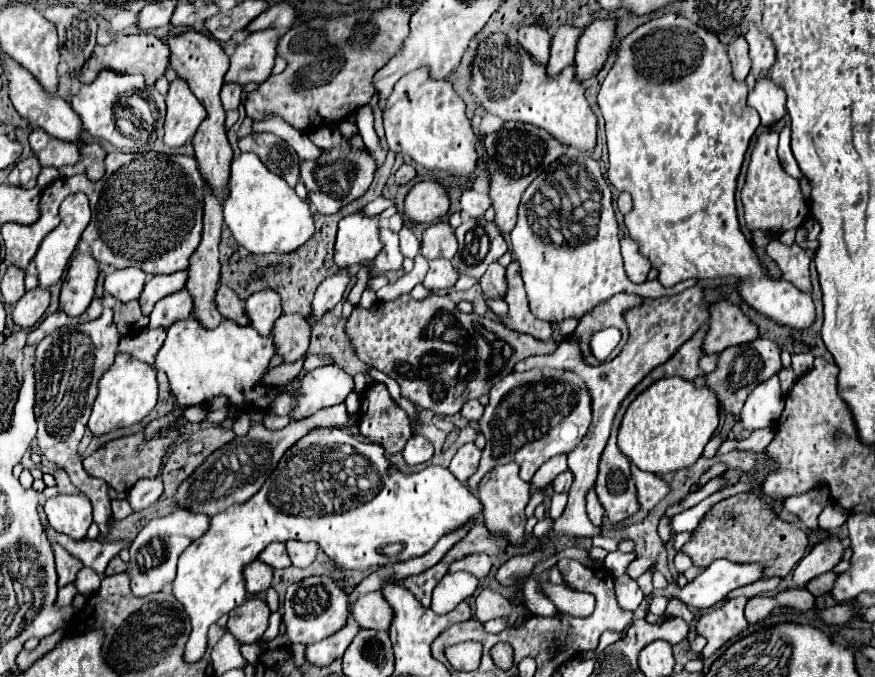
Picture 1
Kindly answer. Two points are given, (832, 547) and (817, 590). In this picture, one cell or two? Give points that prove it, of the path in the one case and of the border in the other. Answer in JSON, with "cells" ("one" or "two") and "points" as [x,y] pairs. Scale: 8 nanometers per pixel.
{"cells":"two","points":[[806,588],[807,583],[809,583],[809,581],[812,581],[815,577],[818,577],[819,575],[828,573],[829,571],[833,570]]}

